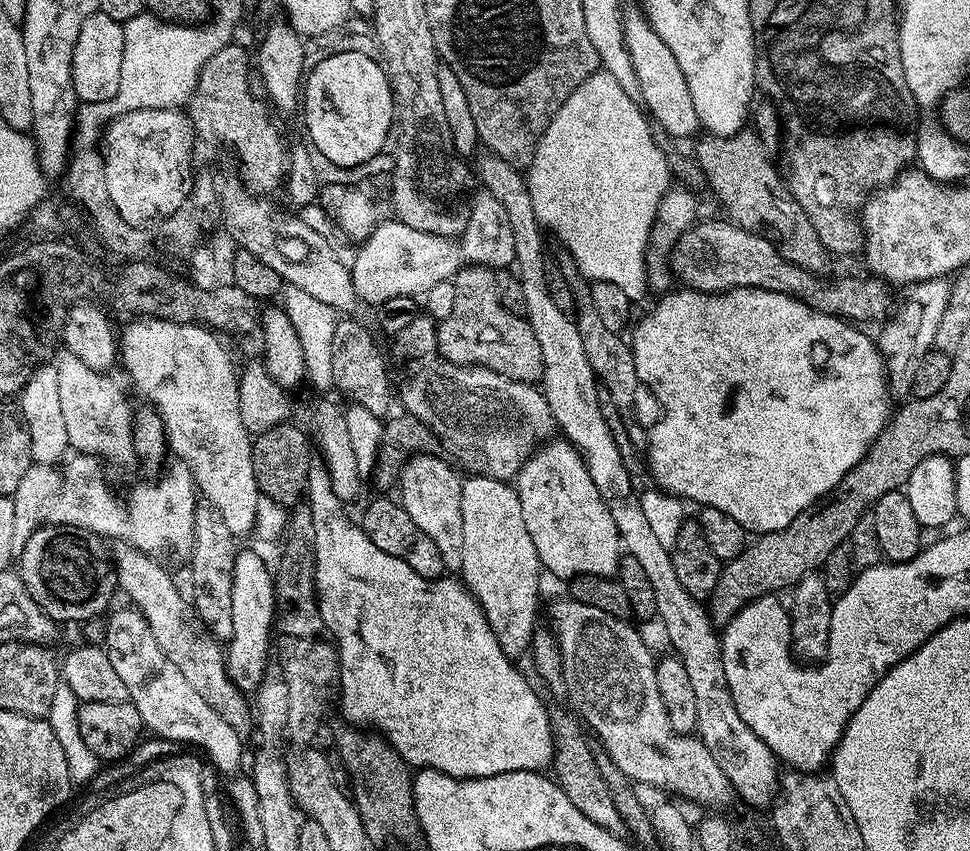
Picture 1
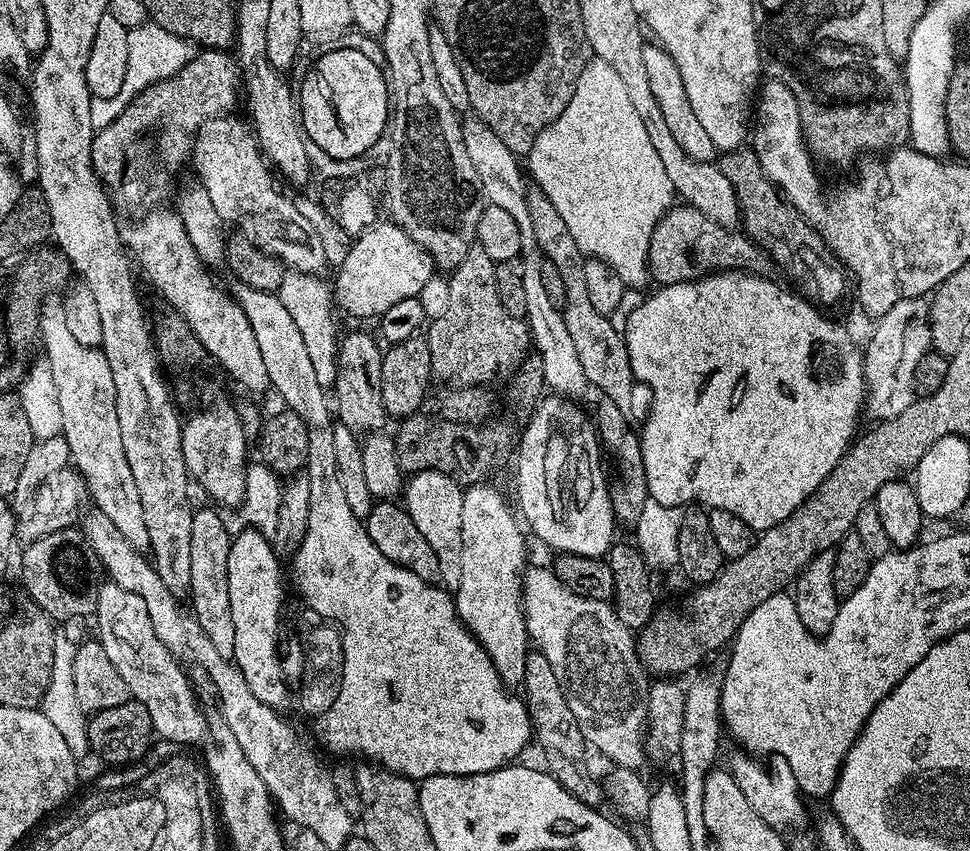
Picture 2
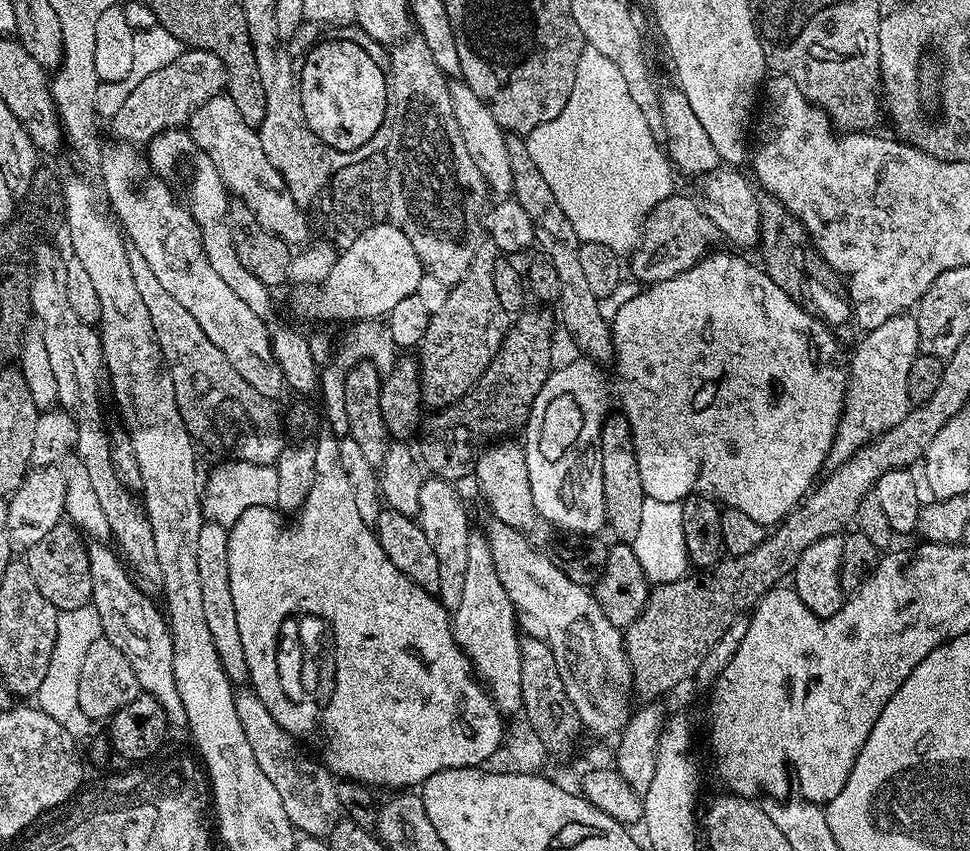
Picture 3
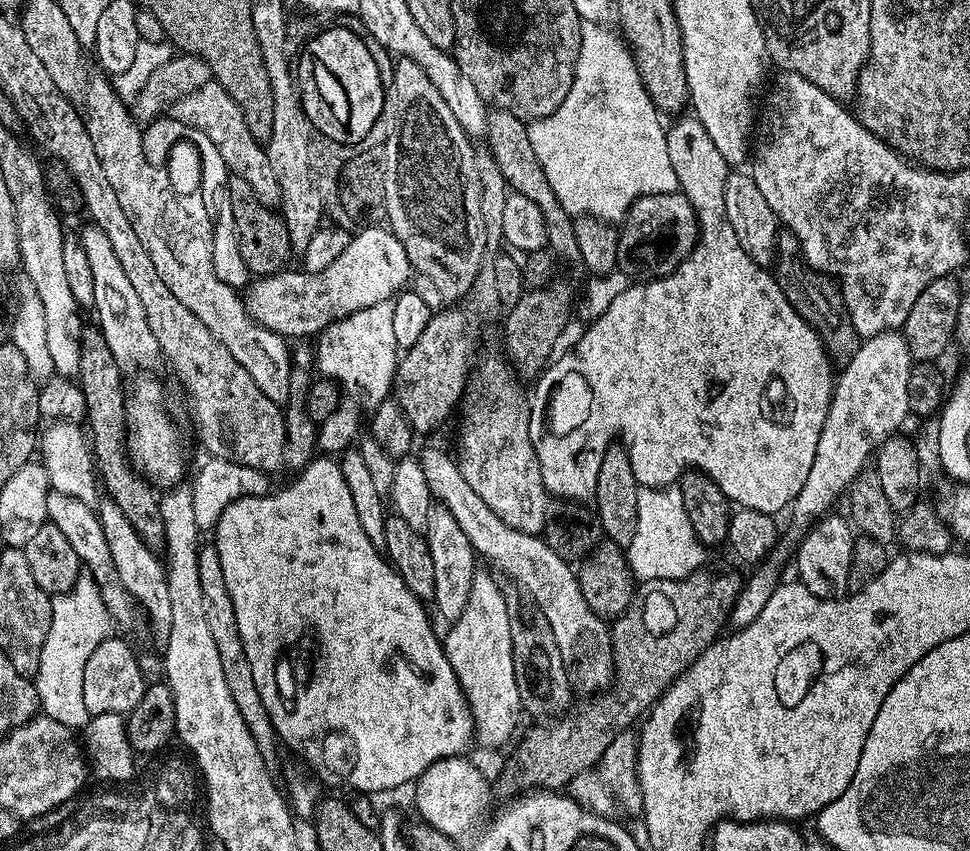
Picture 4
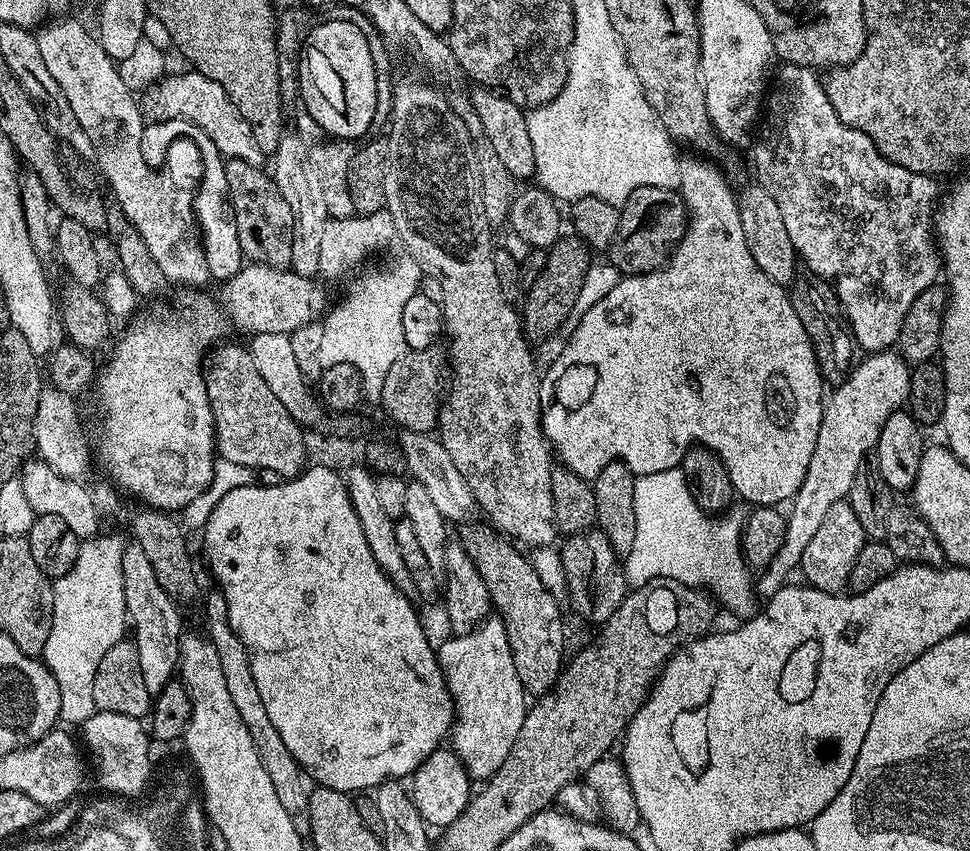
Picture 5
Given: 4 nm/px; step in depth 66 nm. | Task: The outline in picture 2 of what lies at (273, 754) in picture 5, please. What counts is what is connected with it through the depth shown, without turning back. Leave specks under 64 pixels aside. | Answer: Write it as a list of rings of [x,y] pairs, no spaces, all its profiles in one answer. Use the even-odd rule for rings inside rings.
[[[197,507],[190,522],[190,611],[195,616],[202,634],[210,638],[214,650],[222,658],[232,660],[234,654],[234,617],[230,615],[230,582],[228,563],[233,533],[228,532],[224,520],[215,512],[217,509]]]

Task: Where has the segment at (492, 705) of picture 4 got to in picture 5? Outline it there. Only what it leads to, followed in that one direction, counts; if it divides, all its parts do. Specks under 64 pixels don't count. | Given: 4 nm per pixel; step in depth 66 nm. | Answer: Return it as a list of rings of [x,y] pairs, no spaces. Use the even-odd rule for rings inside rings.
[[[492,614],[476,627],[444,640],[436,648],[436,661],[444,671],[444,681],[454,705],[454,723],[450,733],[450,747],[464,763],[469,777],[493,776],[506,762],[518,730],[522,730],[526,711],[526,693],[514,670],[514,658],[506,634],[506,626],[499,615]]]

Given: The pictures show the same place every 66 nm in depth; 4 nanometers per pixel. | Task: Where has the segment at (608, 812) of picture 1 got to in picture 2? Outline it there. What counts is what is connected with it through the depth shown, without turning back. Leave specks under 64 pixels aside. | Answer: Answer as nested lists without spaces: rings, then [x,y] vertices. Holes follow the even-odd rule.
[[[529,651],[526,658],[526,674],[522,685],[522,699],[528,707],[528,717],[532,719],[532,730],[535,743],[540,743],[544,751],[543,763],[553,778],[562,785],[574,798],[578,798],[586,806],[599,809],[605,803],[604,785],[599,779],[588,776],[588,760],[584,757],[586,741],[578,726],[578,718],[570,710],[570,702],[562,694],[562,686],[558,686],[558,678],[550,662],[540,651]]]

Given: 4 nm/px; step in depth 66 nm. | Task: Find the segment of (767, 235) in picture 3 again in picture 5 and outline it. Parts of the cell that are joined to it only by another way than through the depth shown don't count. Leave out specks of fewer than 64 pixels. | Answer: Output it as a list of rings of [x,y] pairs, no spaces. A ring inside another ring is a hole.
[[[809,275],[807,279],[797,279],[791,285],[790,299],[810,338],[810,346],[814,346],[820,373],[824,375],[825,381],[829,385],[835,386],[841,384],[852,373],[854,361],[857,359],[858,345],[855,338],[852,337],[848,321],[844,319],[835,287],[829,281],[820,279],[819,276]]]

